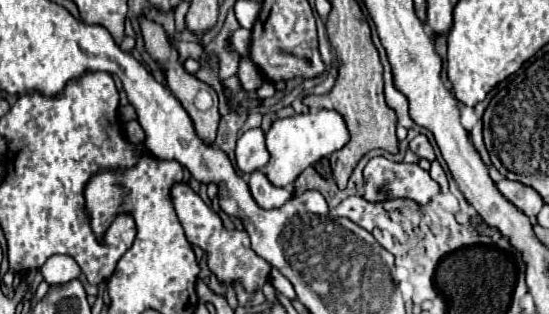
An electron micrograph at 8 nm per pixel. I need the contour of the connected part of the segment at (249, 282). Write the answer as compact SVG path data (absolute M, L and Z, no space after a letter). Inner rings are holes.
M177 182L171 186L171 202L173 208L179 216L181 226L185 228L185 236L189 240L189 244L199 246L201 250L205 250L207 254L207 266L209 270L217 276L217 280L221 284L235 284L239 282L249 294L257 292L269 278L269 262L265 262L263 258L259 258L249 244L249 234L245 230L227 230L219 218L219 214L215 214L197 192L193 192L189 188L189 184L185 182Z

